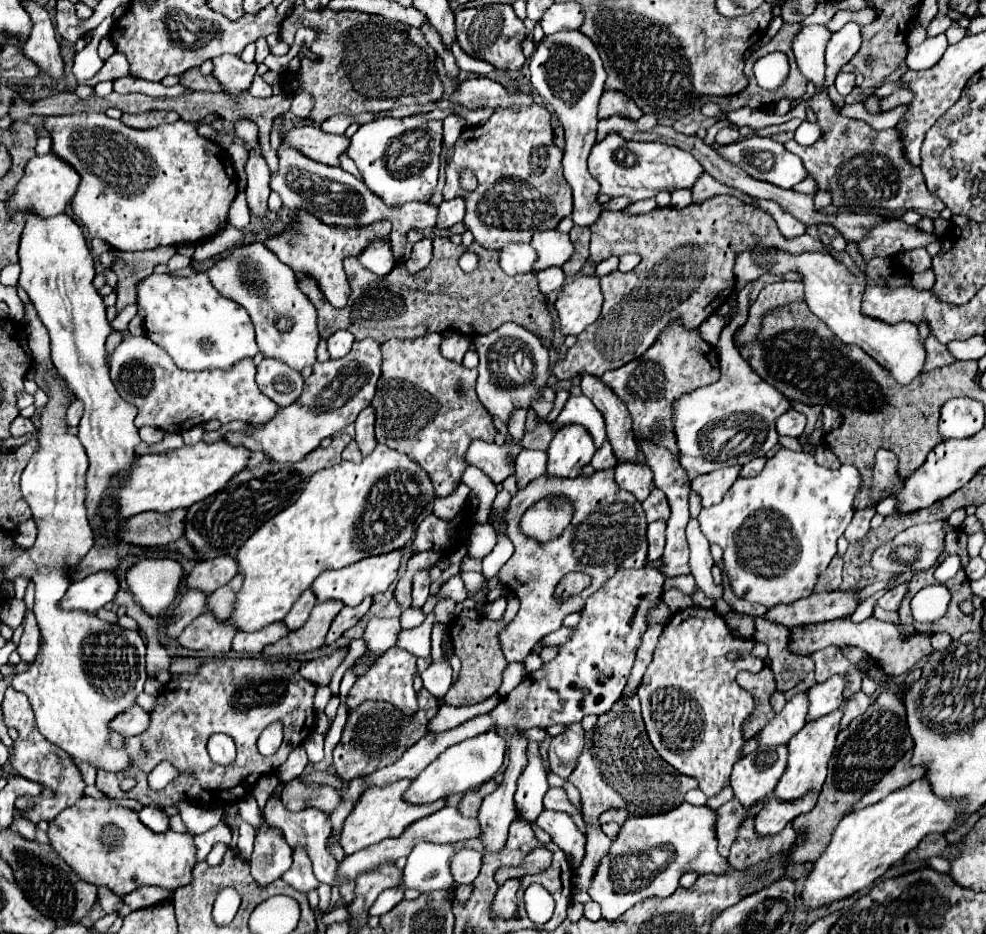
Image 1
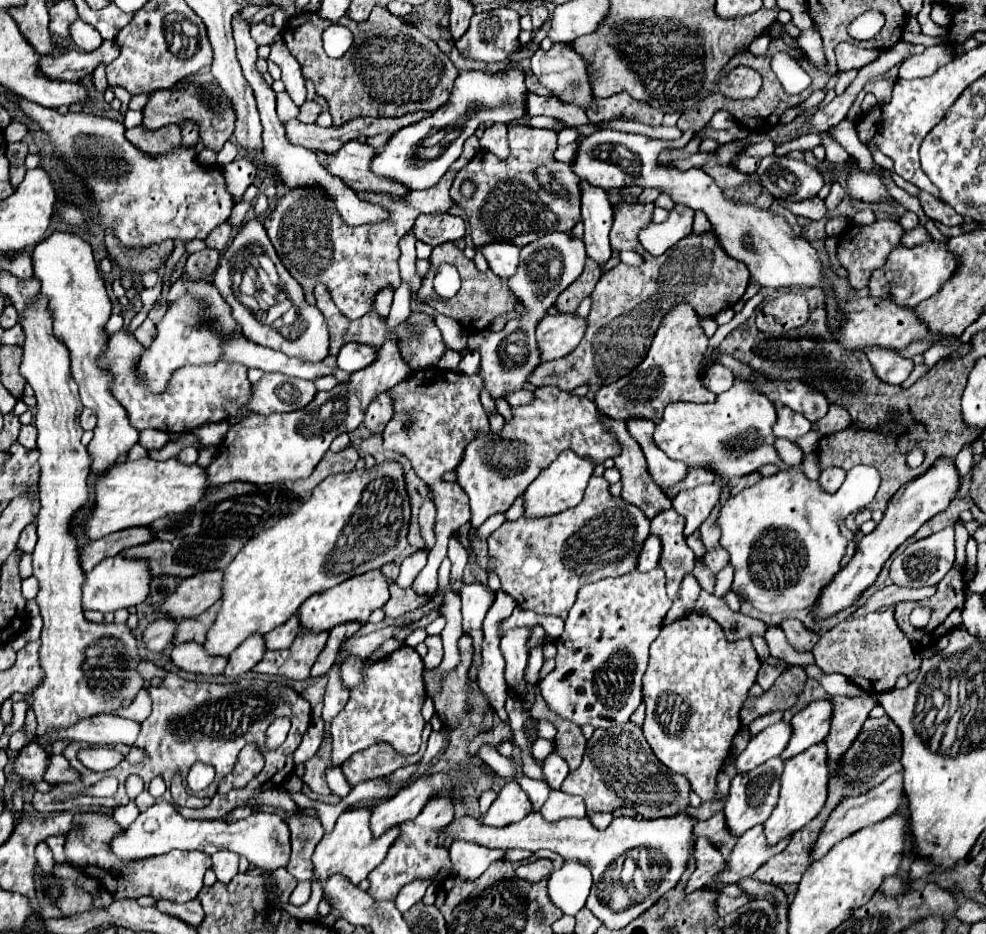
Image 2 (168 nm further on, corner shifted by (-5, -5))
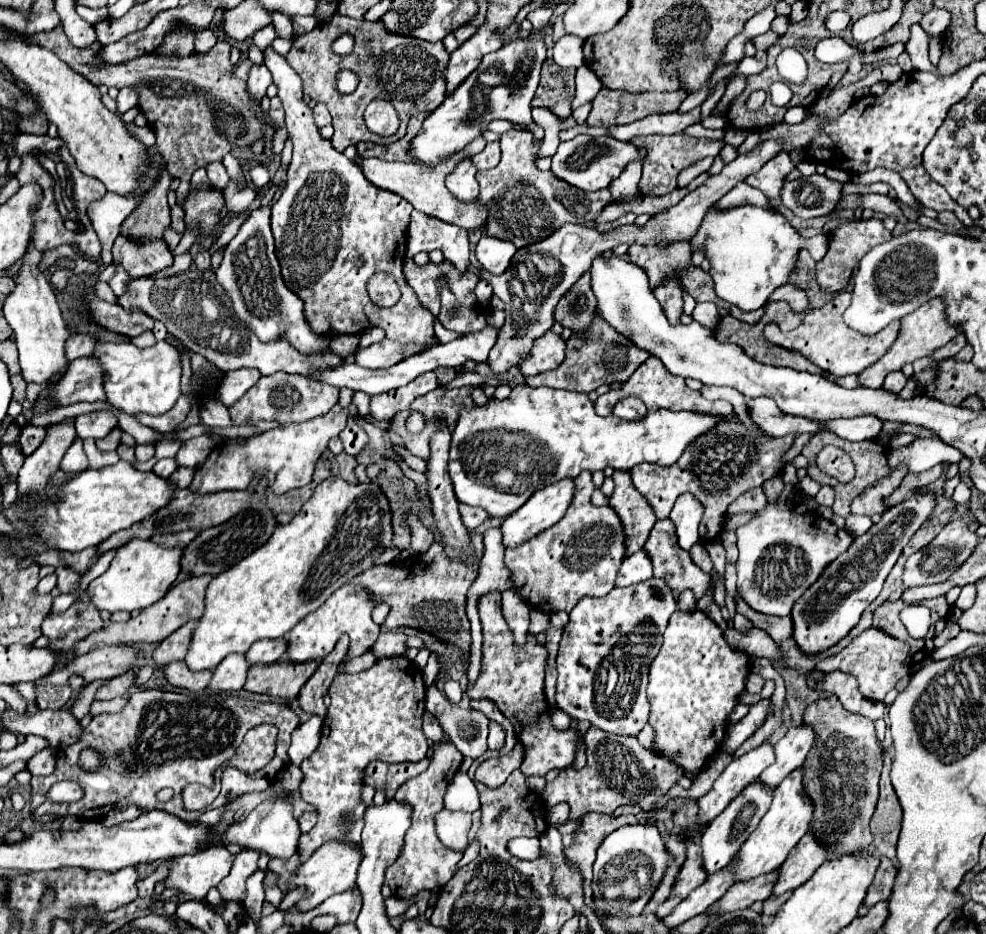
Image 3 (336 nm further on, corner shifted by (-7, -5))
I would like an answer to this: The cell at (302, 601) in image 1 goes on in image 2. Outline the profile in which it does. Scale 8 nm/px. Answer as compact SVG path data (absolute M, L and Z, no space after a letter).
M293 614L293 618L289 618L289 622L285 622L285 626L277 626L277 630L271 630L269 634L265 634L267 648L271 648L271 650L289 648L293 644L293 640L297 638L299 630L301 630L299 618L297 618L297 614Z

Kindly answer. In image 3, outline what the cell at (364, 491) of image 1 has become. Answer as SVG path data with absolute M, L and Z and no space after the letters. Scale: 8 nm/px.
M343 478L323 480L303 510L289 524L279 524L267 544L209 582L205 594L205 612L193 630L185 656L187 668L191 672L213 670L225 656L233 652L245 654L257 640L283 638L307 614L317 610L337 588L371 568L381 552L393 544L391 540L393 532L389 502L375 482L353 486Z

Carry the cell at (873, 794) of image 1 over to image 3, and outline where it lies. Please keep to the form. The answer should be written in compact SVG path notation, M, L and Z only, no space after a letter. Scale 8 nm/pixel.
M805 834L805 838L799 842L799 846L795 846L795 850L791 850L791 854L787 856L787 862L783 862L783 866L779 866L777 870L777 882L773 886L773 898L791 892L795 888L799 888L803 882L807 882L811 878L811 874L829 858L829 850L825 846L821 846L819 842L815 842L815 838L811 834Z

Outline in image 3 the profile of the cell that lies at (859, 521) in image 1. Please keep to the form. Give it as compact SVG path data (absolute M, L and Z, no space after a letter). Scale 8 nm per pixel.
M897 466L891 470L889 476L881 478L881 482L869 486L863 494L859 494L853 502L851 502L851 512L853 514L865 514L865 516L873 516L873 514L883 514L887 510L887 506L883 504L885 498L889 498L893 494L893 490L901 484L901 480L907 476L907 466Z

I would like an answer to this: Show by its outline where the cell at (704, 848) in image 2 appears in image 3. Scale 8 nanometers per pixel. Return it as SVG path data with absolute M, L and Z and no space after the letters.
M689 842L687 844L687 858L679 870L679 876L673 884L669 898L657 908L657 918L667 916L683 898L687 898L687 894L691 890L701 886L705 880L707 880L707 872L701 866L701 846L697 842Z

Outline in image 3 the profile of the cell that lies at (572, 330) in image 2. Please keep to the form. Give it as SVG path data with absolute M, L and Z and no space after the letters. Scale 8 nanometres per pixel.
M547 332L537 338L523 362L519 362L519 372L523 376L537 376L547 370L555 370L565 358L565 342L555 334Z

